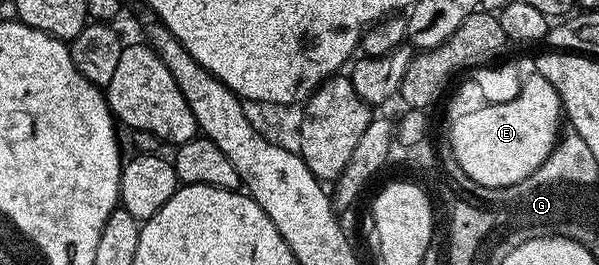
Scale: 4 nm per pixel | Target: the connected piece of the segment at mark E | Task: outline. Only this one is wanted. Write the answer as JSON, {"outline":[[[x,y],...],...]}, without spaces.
{"outline":[[[536,72],[523,83],[518,95],[509,102],[488,104],[478,111],[457,116],[454,121],[450,142],[458,166],[462,167],[476,187],[485,185],[491,191],[497,191],[526,179],[542,167],[543,161],[550,155],[562,133],[562,106],[558,91],[554,91],[554,87],[550,87],[550,83],[546,83],[546,79],[542,79],[542,75]]]}

